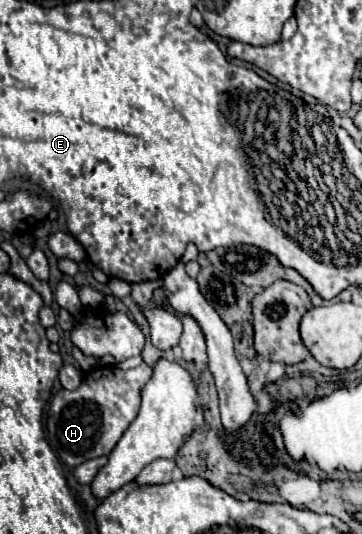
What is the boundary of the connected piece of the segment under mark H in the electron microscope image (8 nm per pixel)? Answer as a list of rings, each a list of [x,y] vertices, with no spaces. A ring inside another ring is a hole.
[[[142,362],[140,366],[136,366],[132,370],[120,370],[118,366],[100,366],[92,372],[88,372],[76,390],[72,390],[72,392],[60,390],[52,398],[48,420],[46,420],[48,442],[50,442],[52,450],[56,452],[56,456],[66,466],[72,466],[72,468],[86,460],[92,460],[98,456],[108,456],[114,450],[114,446],[118,444],[118,440],[122,438],[122,434],[126,432],[126,428],[130,426],[130,422],[136,418],[138,408],[140,408],[140,390],[150,380],[150,376],[152,376],[152,368],[146,362]]]

